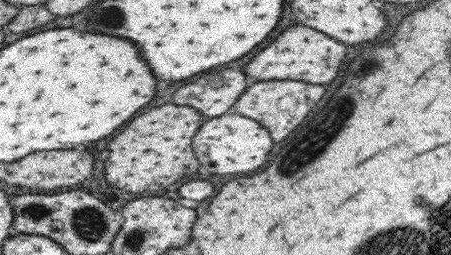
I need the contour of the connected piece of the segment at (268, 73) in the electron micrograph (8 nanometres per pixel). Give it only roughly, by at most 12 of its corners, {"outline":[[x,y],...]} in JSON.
{"outline":[[289,27],[245,73],[257,81],[331,83],[347,47]]}

